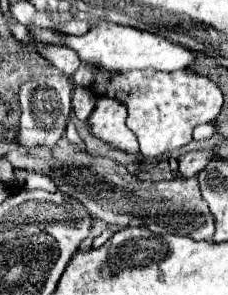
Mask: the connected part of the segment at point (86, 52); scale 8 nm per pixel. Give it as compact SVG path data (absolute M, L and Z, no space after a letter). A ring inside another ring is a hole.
M97 21L93 29L83 35L83 37L73 37L73 35L55 35L51 29L29 29L37 41L49 43L55 47L71 47L77 51L79 59L85 63L91 63L95 67L105 67L105 69L145 69L145 67L155 67L163 71L175 71L183 67L193 67L197 63L197 55L189 51L187 47L175 45L169 39L161 35L153 35L147 31L139 31L133 27L125 25L115 25L109 21Z

